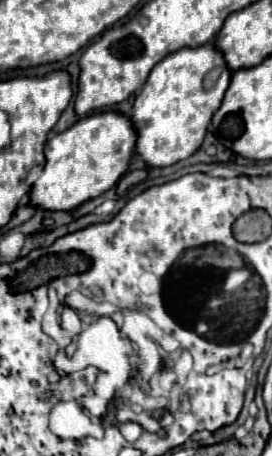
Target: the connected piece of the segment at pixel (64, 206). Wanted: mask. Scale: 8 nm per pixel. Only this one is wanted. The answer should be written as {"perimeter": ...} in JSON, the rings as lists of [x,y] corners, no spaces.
{"perimeter":[[[97,112],[81,118],[45,144],[47,164],[31,188],[31,204],[45,210],[73,210],[79,204],[101,196],[127,172],[137,144],[137,130],[121,112]]]}

